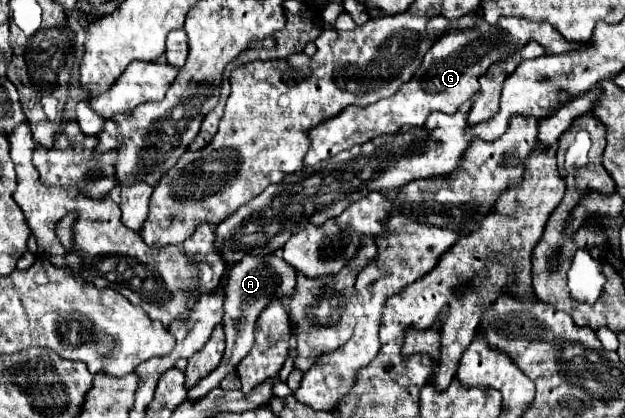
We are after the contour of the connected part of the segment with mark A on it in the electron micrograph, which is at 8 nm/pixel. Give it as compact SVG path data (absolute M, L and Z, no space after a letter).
M267 253L267 255L243 255L241 261L229 265L223 291L225 291L225 301L223 301L223 327L227 335L227 347L225 355L215 371L211 371L207 377L203 377L191 391L189 399L201 399L205 397L211 389L219 387L219 381L237 369L239 361L249 353L253 341L255 341L255 323L257 317L263 313L263 307L271 303L273 299L289 299L295 293L295 275L297 271L279 255L279 253Z

